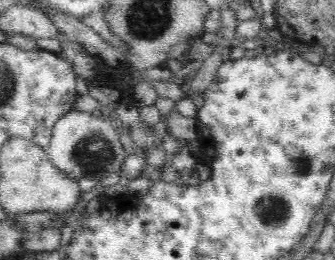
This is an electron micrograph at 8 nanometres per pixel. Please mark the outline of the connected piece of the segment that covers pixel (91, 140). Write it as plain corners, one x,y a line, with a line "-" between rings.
70,111
54,125
51,132
50,143
43,146
48,159
79,182
84,177
103,177
120,171
120,165
126,159
127,152
118,140
118,132
98,113

